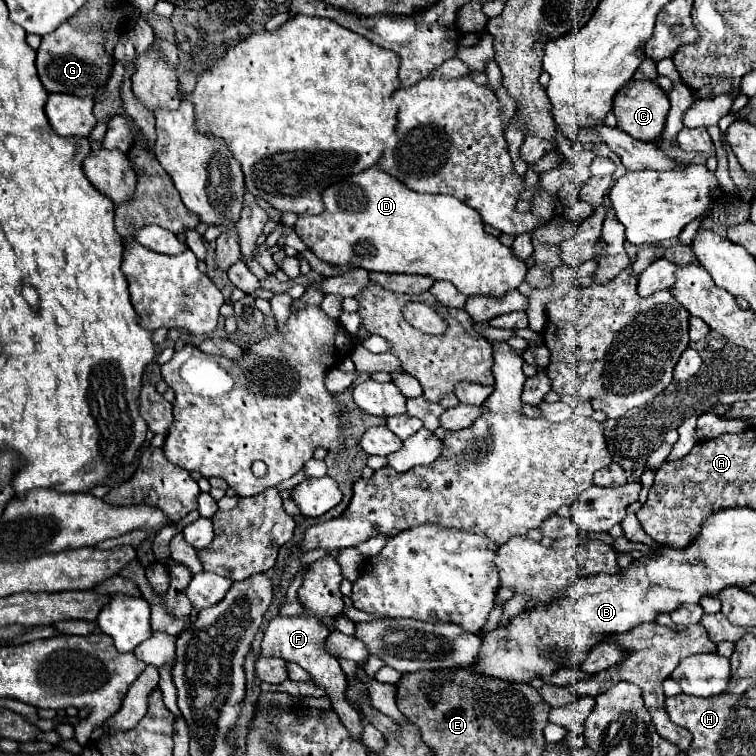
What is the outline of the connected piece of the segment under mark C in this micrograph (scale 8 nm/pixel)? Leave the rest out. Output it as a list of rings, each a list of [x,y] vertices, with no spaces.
[[[632,79],[628,85],[624,85],[624,89],[616,93],[614,105],[612,105],[612,113],[618,119],[618,129],[642,141],[656,141],[660,137],[666,123],[668,109],[670,109],[670,103],[668,103],[666,91],[656,81],[646,81],[646,79]]]

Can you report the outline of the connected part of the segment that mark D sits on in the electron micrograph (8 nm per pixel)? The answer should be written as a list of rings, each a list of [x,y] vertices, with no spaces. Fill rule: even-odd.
[[[370,167],[348,181],[340,181],[322,193],[326,211],[320,215],[300,215],[294,225],[298,237],[326,263],[344,267],[354,265],[366,271],[428,275],[436,281],[450,281],[466,297],[486,295],[502,297],[506,291],[518,289],[526,275],[526,263],[520,261],[510,247],[504,247],[494,235],[484,231],[484,223],[476,211],[450,195],[420,195],[388,173]]]

